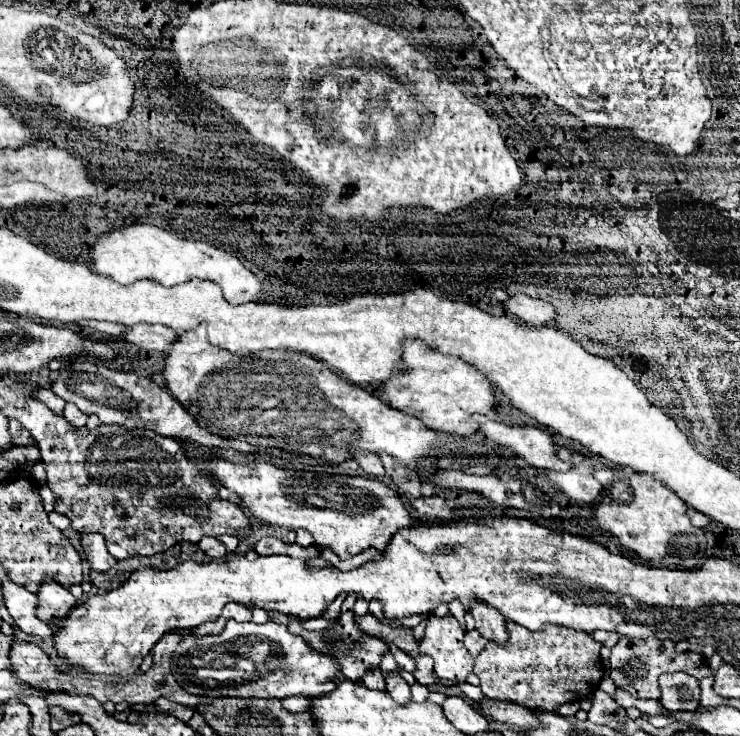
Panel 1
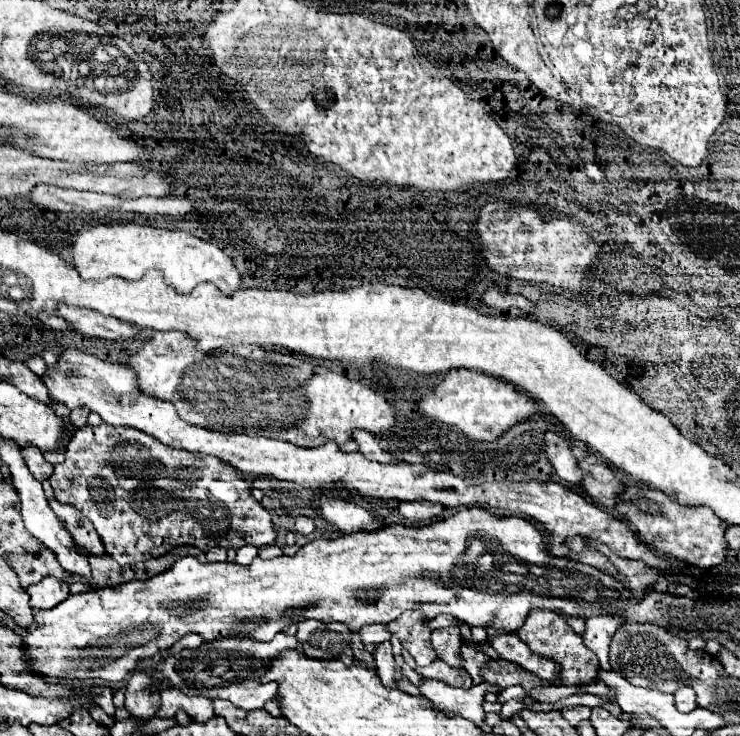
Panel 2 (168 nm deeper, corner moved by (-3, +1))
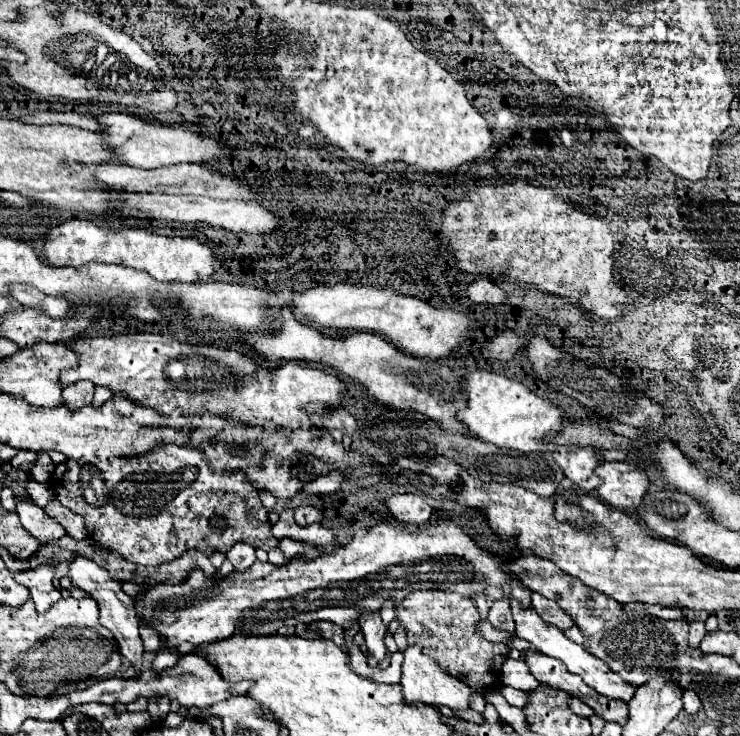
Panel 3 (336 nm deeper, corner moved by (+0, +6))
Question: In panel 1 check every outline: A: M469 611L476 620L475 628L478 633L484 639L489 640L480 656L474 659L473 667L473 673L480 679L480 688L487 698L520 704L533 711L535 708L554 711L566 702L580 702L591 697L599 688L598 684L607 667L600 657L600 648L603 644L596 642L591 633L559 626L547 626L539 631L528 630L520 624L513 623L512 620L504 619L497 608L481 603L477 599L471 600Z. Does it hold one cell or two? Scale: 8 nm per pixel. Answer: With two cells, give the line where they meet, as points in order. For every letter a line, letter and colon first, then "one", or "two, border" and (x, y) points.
A: two, border (505, 619), (506, 641), (503, 643), (489, 641)

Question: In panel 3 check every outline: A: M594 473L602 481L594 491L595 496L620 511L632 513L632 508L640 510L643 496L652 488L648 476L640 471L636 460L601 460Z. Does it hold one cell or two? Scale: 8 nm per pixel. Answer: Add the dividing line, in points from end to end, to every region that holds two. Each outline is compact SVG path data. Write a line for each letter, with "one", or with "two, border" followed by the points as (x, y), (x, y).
A: one

